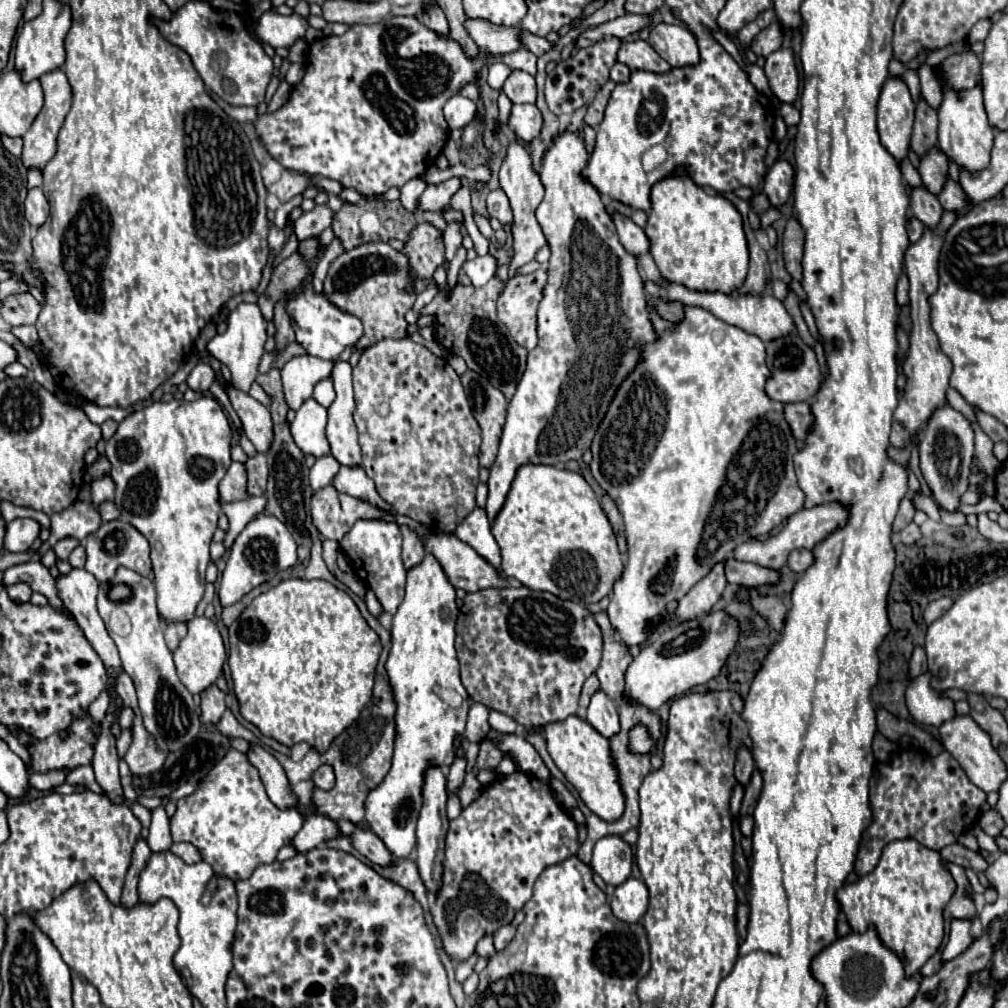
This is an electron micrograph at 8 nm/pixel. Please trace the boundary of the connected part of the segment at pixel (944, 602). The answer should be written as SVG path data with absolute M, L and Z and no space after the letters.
M940 598L940 600L936 600L936 602L930 602L930 604L928 604L928 610L924 612L926 624L932 624L936 618L940 618L952 604L954 604L954 598Z

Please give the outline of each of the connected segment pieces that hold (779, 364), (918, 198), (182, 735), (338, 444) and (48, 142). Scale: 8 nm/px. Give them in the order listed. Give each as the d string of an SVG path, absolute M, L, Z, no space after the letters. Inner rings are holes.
M792 332L780 338L774 338L766 344L766 366L770 370L770 378L766 382L766 394L772 400L778 400L782 404L788 402L808 402L814 398L816 390L822 382L822 372L816 360L816 354L810 346L802 342L802 338Z
M916 186L916 188L912 188L912 194L910 194L910 212L916 218L920 218L924 226L936 228L944 210L942 210L936 194L932 194L926 186Z
M118 566L114 578L100 584L98 612L104 618L104 622L110 620L110 614L116 606L128 614L130 624L132 624L130 634L126 634L126 636L112 634L112 640L116 642L116 648L120 652L122 670L134 680L134 686L136 686L136 692L138 692L138 708L140 708L140 714L142 714L144 728L156 740L158 750L176 752L176 750L184 748L188 742L192 742L192 738L200 732L202 724L198 720L192 694L180 682L176 668L174 668L172 652L166 648L162 624L160 624L158 610L156 610L154 582L150 578L144 578L144 576L124 568L124 566ZM114 584L126 584L130 588L130 598L122 600L122 602L112 602L106 594L108 594L108 588L114 586Z
M336 362L330 378L336 390L336 398L328 406L328 426L326 426L326 436L332 448L332 456L344 466L358 466L362 460L358 446L358 430L352 418L356 406L352 394L350 362Z
M56 68L52 72L46 72L40 76L40 84L44 88L44 106L40 110L40 114L36 116L34 124L30 126L30 130L22 136L24 138L24 152L22 152L22 162L26 168L44 168L46 162L56 154L56 138L58 132L64 124L64 118L72 106L72 88L68 84L68 78L64 74L62 68Z

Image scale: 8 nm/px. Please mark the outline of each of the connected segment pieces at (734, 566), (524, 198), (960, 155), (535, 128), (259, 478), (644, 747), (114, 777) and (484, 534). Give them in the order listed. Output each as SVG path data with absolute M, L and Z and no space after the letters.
M732 556L726 558L726 562L728 562L726 578L728 578L730 584L742 584L742 586L754 586L756 588L756 586L766 586L766 584L776 586L780 582L780 572L778 570L738 562Z
M510 142L508 148L506 148L506 156L502 160L502 166L500 166L500 172L498 172L498 178L500 178L500 188L506 192L508 200L510 200L510 206L514 210L514 222L512 222L512 236L514 236L514 258L510 262L510 276L514 274L514 270L530 260L534 260L536 252L546 246L546 238L540 230L540 224L536 222L536 208L538 204L542 202L544 198L544 186L542 186L542 180L538 176L538 172L532 168L532 156L530 152L526 150L526 146L522 146L520 142Z
M974 86L960 92L946 90L938 108L938 148L960 168L966 168L968 172L980 172L988 164L992 140L994 128L990 126L982 104L982 88Z
M514 104L508 126L518 138L532 142L542 130L542 114L536 104Z
M256 454L254 458L248 458L246 470L248 470L248 494L262 494L268 480L266 456Z
M636 724L630 732L628 732L628 748L634 754L652 754L656 752L656 740L650 736L648 728L644 724Z
M112 702L106 716L104 716L104 720L102 720L104 734L100 734L100 738L98 738L92 768L96 772L96 782L106 792L110 802L112 804L122 804L124 794L122 794L120 774L118 774L118 754L116 754L114 736L110 734L110 724L114 722L114 718L116 718L116 704Z
M474 508L450 534L470 544L482 558L486 558L496 570L500 570L500 548L490 532L490 520L484 508Z

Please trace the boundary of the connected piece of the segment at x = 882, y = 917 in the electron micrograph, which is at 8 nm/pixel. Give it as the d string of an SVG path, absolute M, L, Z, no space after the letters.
M904 838L884 846L876 868L858 882L840 888L836 896L852 932L862 934L874 926L884 946L902 960L906 978L912 978L942 944L944 906L954 890L956 882L944 868L940 852L926 848L914 838Z

